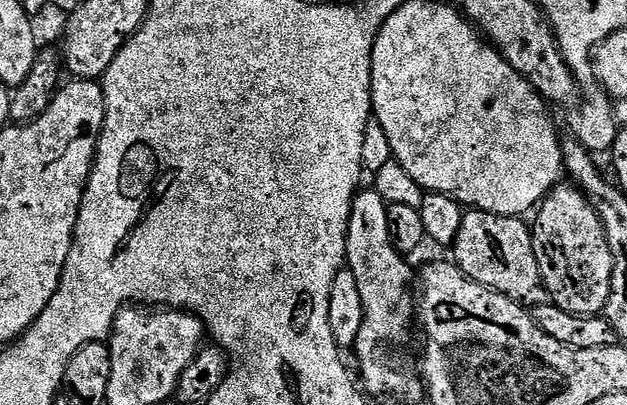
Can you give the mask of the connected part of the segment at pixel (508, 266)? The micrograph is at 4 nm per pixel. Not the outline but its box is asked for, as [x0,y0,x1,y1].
[454,208,542,300]

